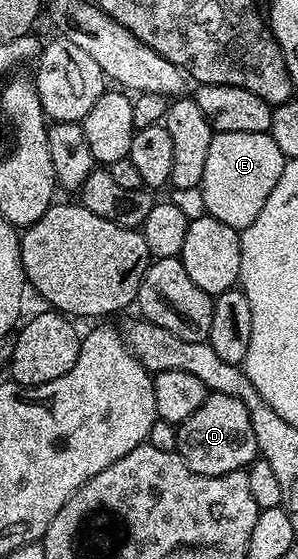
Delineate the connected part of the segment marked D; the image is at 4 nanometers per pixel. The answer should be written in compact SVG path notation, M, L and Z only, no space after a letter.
M210 393L188 415L188 419L177 426L177 452L200 475L224 475L237 469L246 469L250 462L259 456L256 435L252 431L252 419L248 415L248 407L240 403L232 395Z

